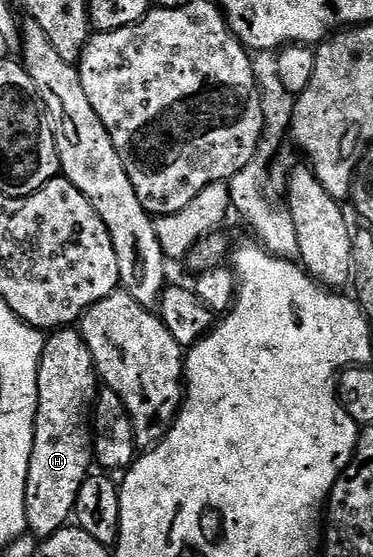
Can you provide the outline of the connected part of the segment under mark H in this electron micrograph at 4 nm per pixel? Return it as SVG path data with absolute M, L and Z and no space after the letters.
M72 327L65 329L53 330L47 337L44 347L44 351L41 355L41 363L38 368L37 375L37 415L34 420L34 433L33 433L33 447L32 458L29 463L28 469L28 483L25 485L25 519L26 526L31 536L36 535L37 540L43 541L46 538L52 536L56 530L65 528L65 525L71 520L73 509L76 501L76 495L79 493L80 487L83 485L89 474L89 467L93 464L93 446L92 446L92 408L95 399L98 394L98 376L97 370L94 367L94 360L91 357L91 353L88 351L86 341L83 340L82 334L79 330Z

